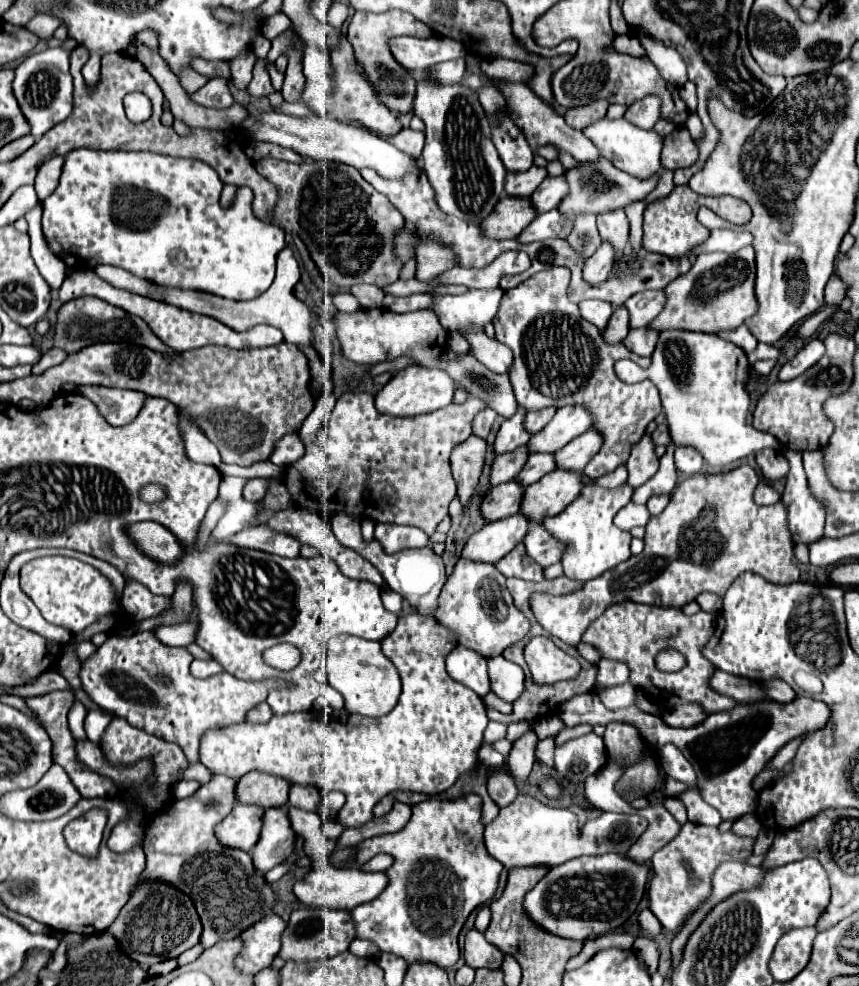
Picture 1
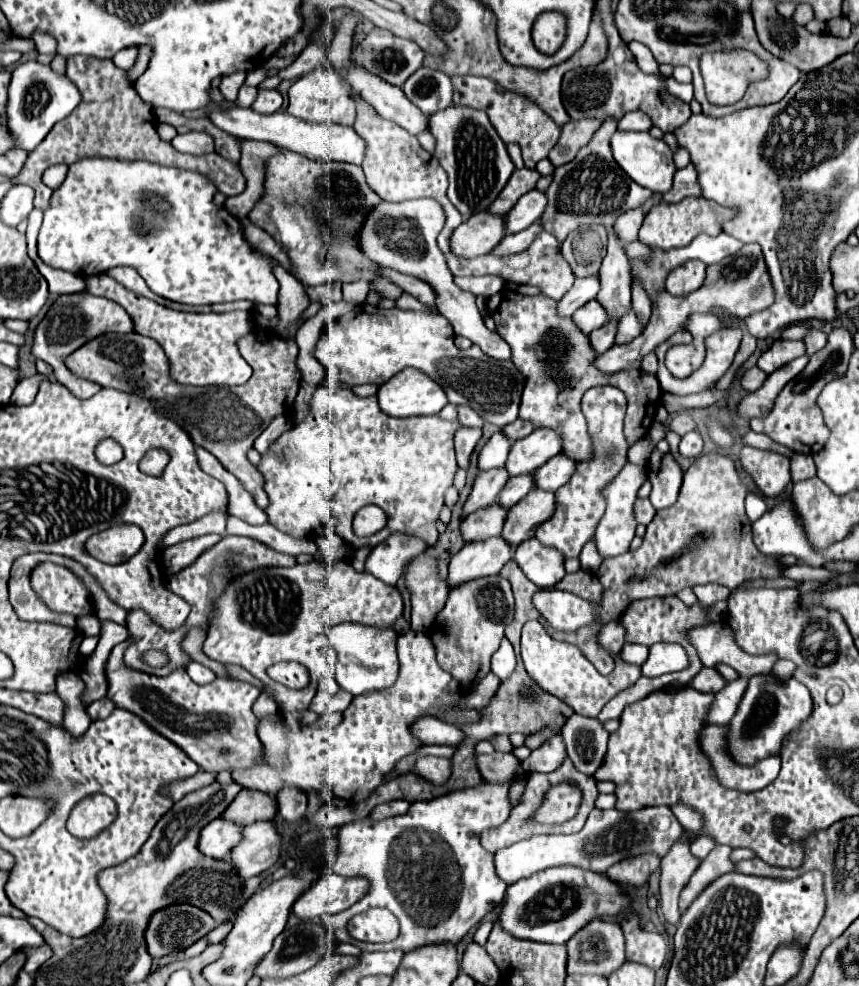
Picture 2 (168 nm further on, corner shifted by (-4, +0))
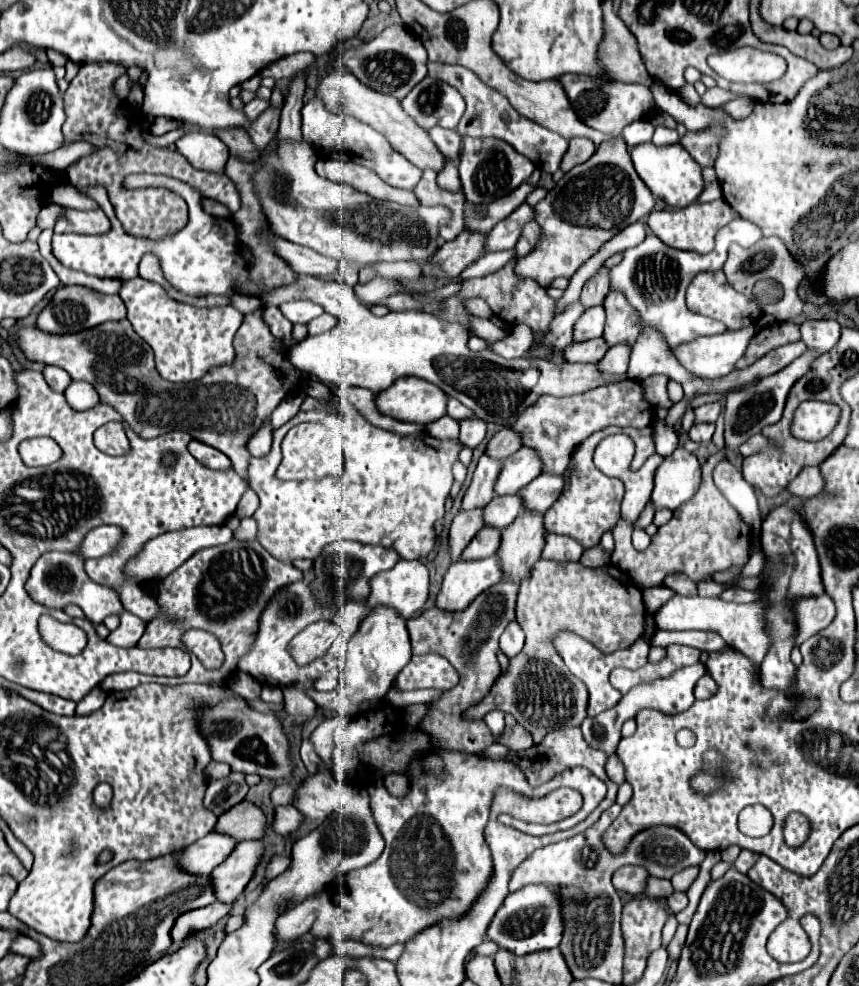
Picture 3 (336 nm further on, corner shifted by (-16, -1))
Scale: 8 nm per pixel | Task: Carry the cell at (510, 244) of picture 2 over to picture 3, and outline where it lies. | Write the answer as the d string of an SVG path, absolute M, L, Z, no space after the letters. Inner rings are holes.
M502 250L502 252L486 252L482 258L478 258L472 266L468 266L468 270L464 270L460 276L466 278L476 278L476 276L486 276L492 274L500 268L504 268L510 260L516 258L516 250Z

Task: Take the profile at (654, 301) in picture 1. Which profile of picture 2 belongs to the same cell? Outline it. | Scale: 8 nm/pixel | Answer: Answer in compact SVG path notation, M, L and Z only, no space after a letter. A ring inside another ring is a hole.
M630 311L630 313L626 313L626 315L618 321L618 331L616 331L616 341L614 341L614 343L624 345L624 343L636 339L640 333L642 333L642 325L640 325L636 313Z

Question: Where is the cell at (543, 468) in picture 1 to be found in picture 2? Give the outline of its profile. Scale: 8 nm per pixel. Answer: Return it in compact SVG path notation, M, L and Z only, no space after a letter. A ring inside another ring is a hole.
M532 473L530 475L518 475L518 477L510 477L508 483L504 485L504 489L498 493L498 505L502 509L510 509L512 505L516 505L522 497L528 495L528 491L532 489Z

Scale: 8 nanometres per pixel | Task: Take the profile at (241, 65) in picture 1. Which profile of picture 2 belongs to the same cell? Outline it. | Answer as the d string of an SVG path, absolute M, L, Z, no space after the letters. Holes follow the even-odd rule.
M242 85L240 87L240 93L238 93L238 99L236 99L236 105L250 107L254 103L254 99L256 99L256 93L258 93L258 89L252 89L252 87Z

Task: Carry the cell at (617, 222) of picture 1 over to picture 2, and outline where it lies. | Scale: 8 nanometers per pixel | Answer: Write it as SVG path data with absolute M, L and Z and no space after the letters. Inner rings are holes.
M608 233L608 253L600 267L600 293L596 301L606 309L610 319L620 319L632 309L630 303L630 259L622 251L616 235Z

